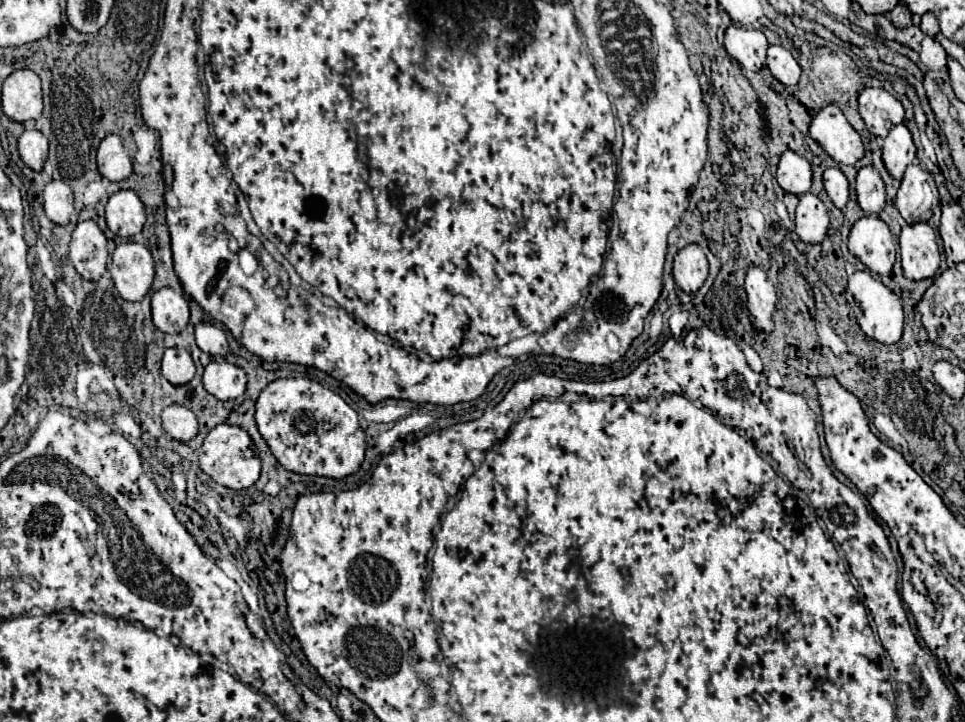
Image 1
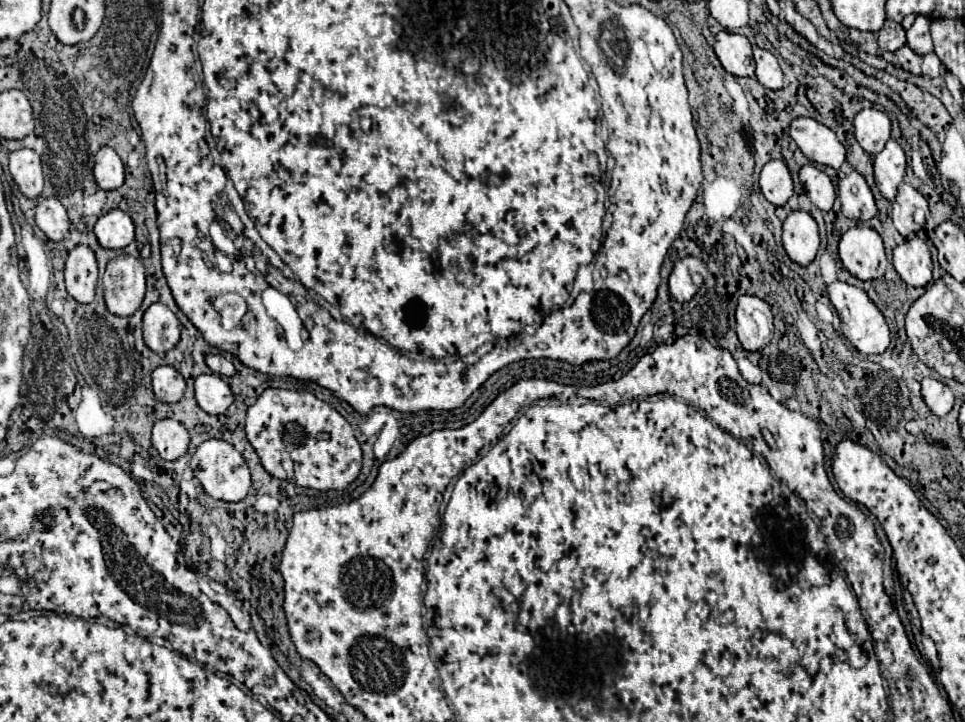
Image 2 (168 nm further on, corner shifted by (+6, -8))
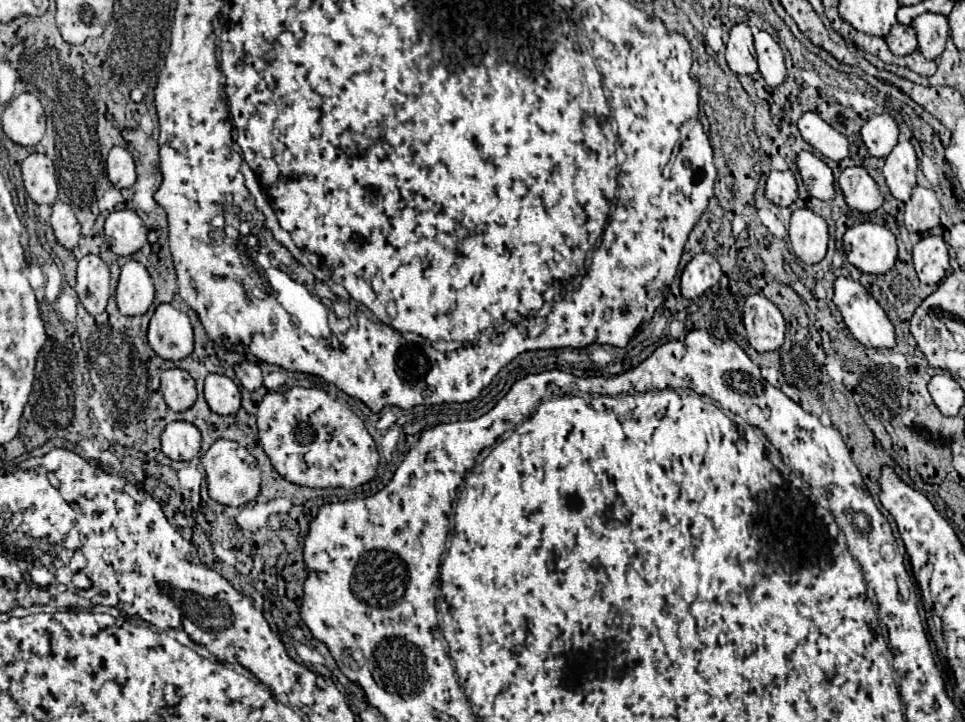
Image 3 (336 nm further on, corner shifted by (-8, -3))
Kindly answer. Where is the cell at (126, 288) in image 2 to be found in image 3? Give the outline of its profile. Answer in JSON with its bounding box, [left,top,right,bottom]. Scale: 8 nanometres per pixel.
[117,260,153,316]

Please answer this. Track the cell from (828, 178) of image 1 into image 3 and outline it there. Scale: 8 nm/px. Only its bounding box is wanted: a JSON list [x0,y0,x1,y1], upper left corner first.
[795,152,835,202]

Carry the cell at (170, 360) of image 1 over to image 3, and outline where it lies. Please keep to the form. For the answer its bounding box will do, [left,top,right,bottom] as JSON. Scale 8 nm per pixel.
[161,368,197,412]

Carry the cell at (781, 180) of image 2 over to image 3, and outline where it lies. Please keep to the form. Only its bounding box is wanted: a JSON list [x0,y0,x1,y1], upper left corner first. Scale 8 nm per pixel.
[765,172,797,206]

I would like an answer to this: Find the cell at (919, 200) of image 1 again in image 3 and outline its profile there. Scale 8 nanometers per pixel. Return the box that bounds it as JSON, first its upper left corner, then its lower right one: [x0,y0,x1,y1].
[905,186,941,232]

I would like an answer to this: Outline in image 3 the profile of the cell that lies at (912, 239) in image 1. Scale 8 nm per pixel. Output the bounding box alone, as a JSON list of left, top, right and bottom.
[913,236,949,284]

